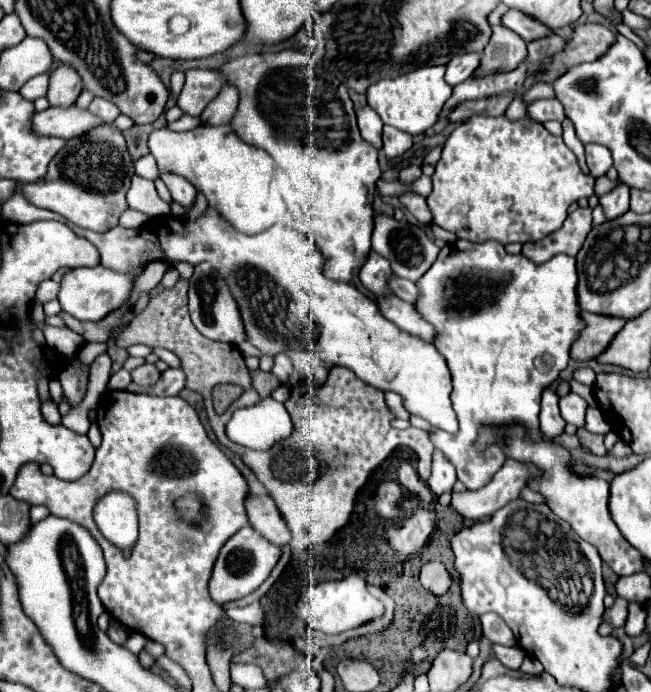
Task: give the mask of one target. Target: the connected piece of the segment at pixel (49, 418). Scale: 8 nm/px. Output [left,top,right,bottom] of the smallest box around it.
[42,402,60,424]

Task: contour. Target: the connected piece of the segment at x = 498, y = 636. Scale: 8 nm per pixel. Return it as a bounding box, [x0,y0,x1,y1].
[480,614,516,646]

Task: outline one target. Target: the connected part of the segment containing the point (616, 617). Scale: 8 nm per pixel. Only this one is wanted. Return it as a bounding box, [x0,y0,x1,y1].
[604,598,628,626]

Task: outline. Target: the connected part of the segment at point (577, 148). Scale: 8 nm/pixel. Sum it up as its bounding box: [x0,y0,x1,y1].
[562,120,589,174]

